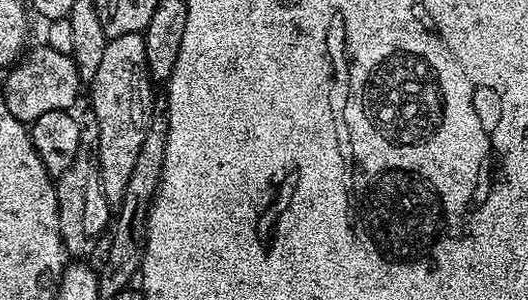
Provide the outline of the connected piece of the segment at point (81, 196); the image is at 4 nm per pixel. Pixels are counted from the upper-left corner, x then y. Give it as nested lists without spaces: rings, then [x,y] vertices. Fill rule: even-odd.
[[[91,112],[85,113],[85,118],[79,119],[80,124],[80,147],[78,156],[74,156],[74,164],[62,172],[60,178],[55,179],[56,199],[58,200],[58,220],[60,221],[60,236],[64,244],[64,249],[73,259],[87,259],[87,254],[92,254],[96,250],[96,237],[100,233],[107,231],[110,226],[110,203],[102,192],[102,180],[100,179],[100,161],[98,160],[98,120]]]

